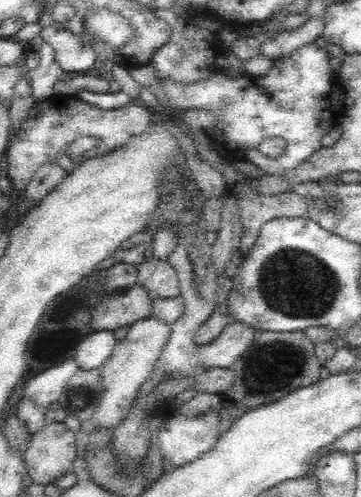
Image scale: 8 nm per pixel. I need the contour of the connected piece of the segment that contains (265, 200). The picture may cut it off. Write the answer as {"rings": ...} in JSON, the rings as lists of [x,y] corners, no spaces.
{"rings":[[[251,183],[253,191],[258,194],[257,198],[238,198],[236,202],[240,206],[239,217],[243,224],[243,235],[239,257],[246,259],[250,249],[254,247],[260,229],[264,223],[272,219],[286,217],[297,219],[308,217],[309,201],[312,197],[302,196],[294,191],[278,193],[276,195],[262,194],[257,191],[257,184]]]}

